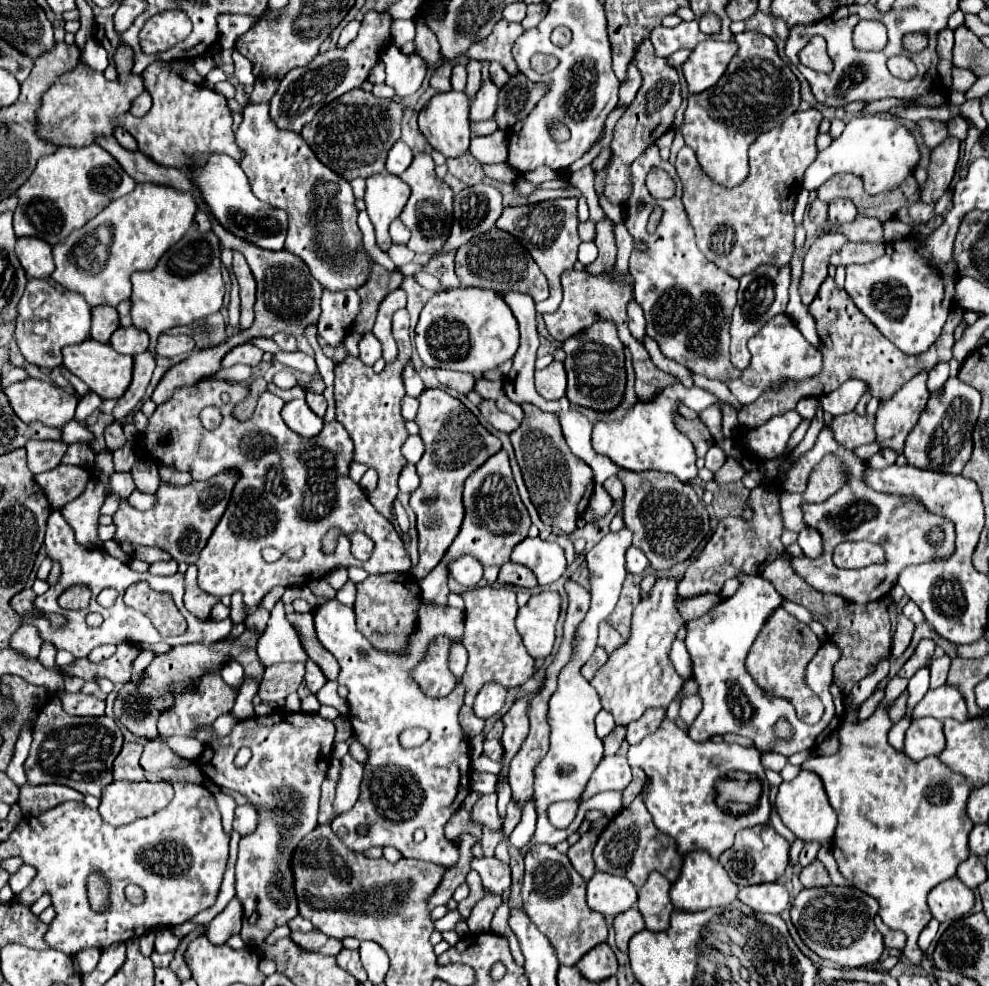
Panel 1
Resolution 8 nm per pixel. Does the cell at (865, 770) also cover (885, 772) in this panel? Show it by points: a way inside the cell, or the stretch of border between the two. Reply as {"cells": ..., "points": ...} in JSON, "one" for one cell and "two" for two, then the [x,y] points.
{"cells":"one","points":[[877,761]]}

